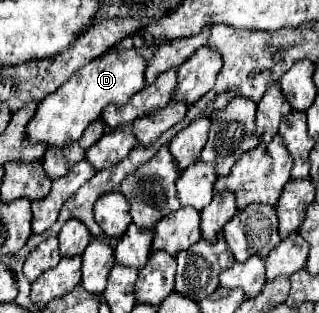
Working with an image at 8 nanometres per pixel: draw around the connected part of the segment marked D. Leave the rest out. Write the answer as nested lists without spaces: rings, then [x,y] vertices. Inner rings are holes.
[[[112,48],[96,60],[90,60],[86,66],[76,70],[66,84],[40,102],[28,124],[28,140],[32,144],[42,142],[48,146],[68,146],[80,140],[86,126],[94,122],[110,102],[126,104],[126,100],[144,88],[144,72],[146,64],[136,48]]]

